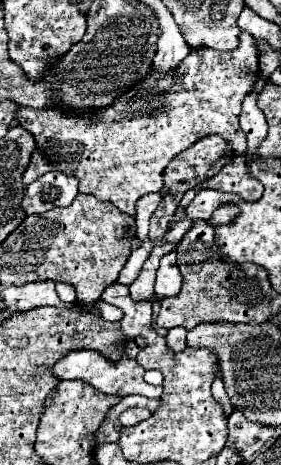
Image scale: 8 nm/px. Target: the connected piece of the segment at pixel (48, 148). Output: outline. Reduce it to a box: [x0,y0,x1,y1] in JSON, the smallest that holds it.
[18,31,260,217]

